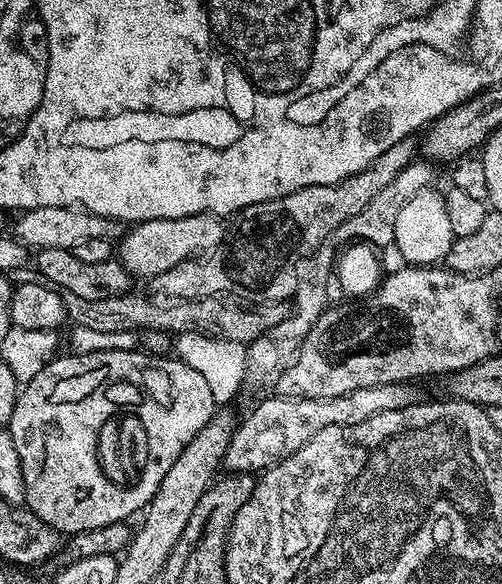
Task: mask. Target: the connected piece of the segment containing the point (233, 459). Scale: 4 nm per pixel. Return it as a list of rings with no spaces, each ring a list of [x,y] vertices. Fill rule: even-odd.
[[[409,382],[376,384],[375,386],[367,386],[363,390],[351,390],[351,394],[339,394],[335,398],[303,398],[302,396],[274,394],[270,400],[263,401],[242,424],[240,421],[236,425],[232,441],[229,443],[229,448],[223,459],[224,467],[229,467],[226,469],[230,473],[250,473],[254,470],[253,468],[264,470],[276,464],[278,460],[288,458],[295,450],[299,450],[299,446],[307,443],[319,430],[325,430],[327,426],[351,426],[359,422],[367,422],[367,418],[371,418],[375,414],[383,414],[387,410],[403,410],[407,406],[418,403],[419,396],[413,387],[414,385]]]

